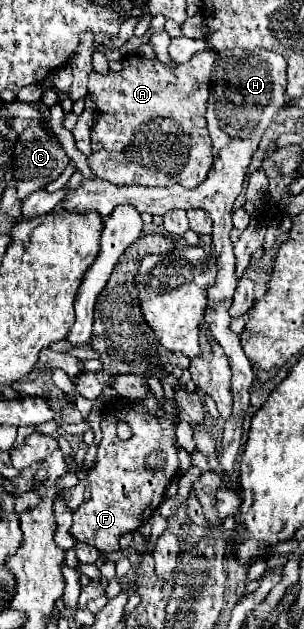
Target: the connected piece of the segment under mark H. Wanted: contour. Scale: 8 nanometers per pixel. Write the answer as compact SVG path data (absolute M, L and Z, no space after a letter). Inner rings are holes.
M223 50L217 52L217 60L211 72L211 86L209 86L209 108L207 108L207 130L213 140L213 168L209 170L209 176L203 184L197 188L189 190L183 188L181 184L173 184L169 188L149 188L149 186L117 186L105 180L83 180L81 188L77 190L57 190L53 194L45 190L37 190L27 200L23 202L23 216L25 218L35 218L41 214L51 212L61 200L65 200L67 208L77 214L85 214L91 210L97 210L103 218L107 218L115 206L119 204L133 204L139 208L139 212L147 214L159 214L163 216L165 212L173 208L181 210L191 210L191 208L201 208L209 214L213 220L213 256L217 260L217 282L209 288L209 308L205 312L205 320L209 320L209 328L213 336L219 340L223 346L225 356L229 358L231 364L231 392L233 392L233 414L225 422L223 430L223 480L233 474L233 462L239 454L241 448L241 426L243 426L243 414L249 406L249 388L253 384L253 370L251 362L245 356L241 348L239 336L229 328L229 306L231 306L231 296L237 288L237 278L235 278L235 256L233 256L233 242L229 240L229 232L233 228L231 224L231 212L235 198L239 196L245 176L247 176L247 166L251 162L253 152L259 146L263 130L271 124L271 116L279 110L279 104L285 104L285 84L287 84L287 60L279 56L277 52L271 50Z

